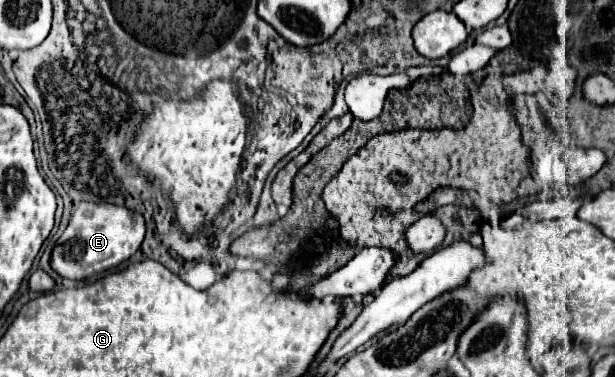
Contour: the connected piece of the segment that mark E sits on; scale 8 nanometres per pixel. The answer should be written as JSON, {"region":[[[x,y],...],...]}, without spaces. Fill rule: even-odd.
{"region":[[[81,202],[65,232],[57,240],[53,254],[51,254],[51,268],[71,280],[85,280],[95,274],[107,272],[121,262],[129,260],[141,246],[145,236],[145,220],[141,214],[115,204],[93,204],[93,202]]]}

